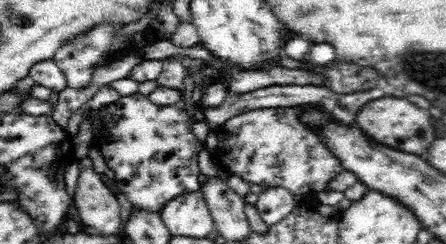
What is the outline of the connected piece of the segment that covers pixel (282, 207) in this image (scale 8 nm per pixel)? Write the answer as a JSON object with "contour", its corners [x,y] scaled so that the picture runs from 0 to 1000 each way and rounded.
{"contour":[[[637,770],[592,779],[574,828],[574,861],[601,934],[637,902],[664,844],[668,844],[668,803],[655,803]]]}

